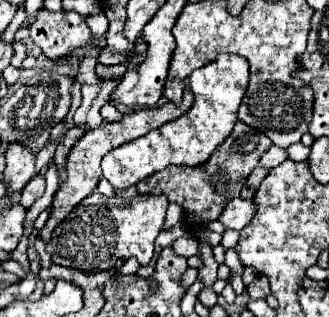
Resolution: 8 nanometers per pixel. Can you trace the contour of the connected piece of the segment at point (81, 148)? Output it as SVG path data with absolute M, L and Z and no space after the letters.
M185 88L181 108L177 108L177 106L171 104L171 102L167 102L165 106L159 106L159 108L151 108L151 110L149 110L149 108L141 108L141 110L135 110L133 114L125 114L119 122L103 122L99 128L85 132L85 134L81 136L81 140L73 146L73 150L71 150L71 154L69 154L69 158L67 158L67 174L69 174L69 176L67 176L67 180L61 184L61 188L57 190L57 194L55 194L55 198L53 198L51 218L49 218L49 222L45 224L45 228L39 232L39 236L41 236L45 242L49 242L53 228L55 228L83 198L87 198L87 196L91 196L91 194L95 192L99 180L103 178L103 174L101 174L101 158L103 158L109 150L117 148L117 146L121 146L121 144L125 144L125 142L131 142L131 140L135 140L135 138L139 138L139 136L145 136L147 132L151 132L151 130L163 126L165 122L171 122L171 120L183 116L191 106L193 106L193 92L191 92L189 88Z

